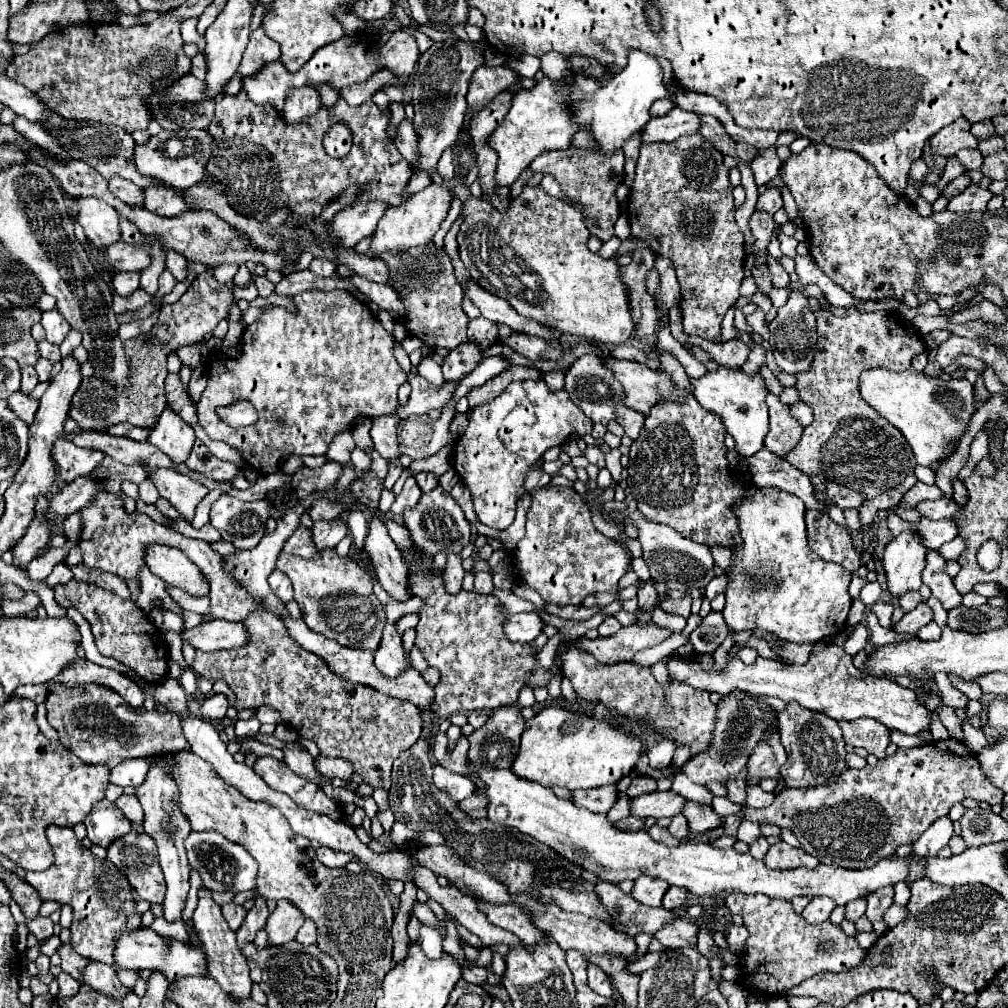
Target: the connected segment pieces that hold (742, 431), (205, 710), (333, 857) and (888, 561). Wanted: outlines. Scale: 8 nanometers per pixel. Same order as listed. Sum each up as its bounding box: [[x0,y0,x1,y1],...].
[[694,368,768,458],[200,694,228,722],[316,846,352,868],[882,532,926,598]]

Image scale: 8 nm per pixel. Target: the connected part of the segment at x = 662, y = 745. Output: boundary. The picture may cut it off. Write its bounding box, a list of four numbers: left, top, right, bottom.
[647,739,677,770]

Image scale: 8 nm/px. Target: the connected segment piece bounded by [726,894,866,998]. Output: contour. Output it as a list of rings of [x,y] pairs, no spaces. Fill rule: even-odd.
[[[730,894],[726,898],[726,906],[732,914],[740,914],[744,918],[744,926],[750,932],[744,942],[744,956],[740,958],[740,978],[738,986],[742,986],[748,994],[758,994],[764,998],[774,998],[786,994],[792,986],[798,986],[802,980],[814,976],[816,972],[844,972],[862,962],[866,950],[862,950],[854,936],[846,936],[844,930],[830,920],[822,924],[808,924],[800,914],[794,912],[790,902],[774,900],[762,894]],[[824,940],[832,940],[834,948],[830,952],[820,952],[816,946]]]

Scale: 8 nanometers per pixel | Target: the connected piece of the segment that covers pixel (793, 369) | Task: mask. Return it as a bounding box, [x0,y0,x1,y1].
[768,290,816,374]

